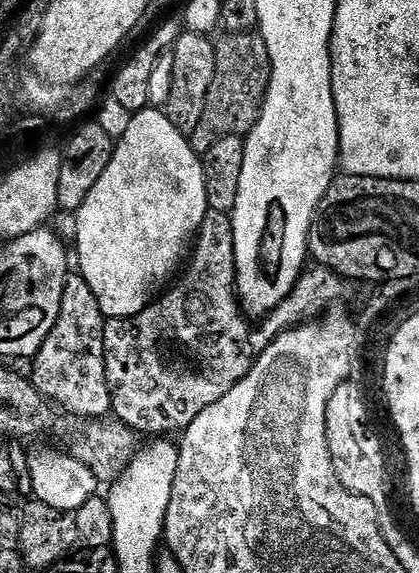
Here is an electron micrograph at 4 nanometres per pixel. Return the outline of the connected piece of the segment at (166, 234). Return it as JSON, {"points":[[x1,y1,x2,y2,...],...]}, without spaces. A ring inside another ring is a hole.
{"points":[[166,110,134,112,129,129,115,144,109,169,101,173,101,181,93,185,93,193,85,197,85,205,81,205,74,216,75,247,79,250,77,271,85,277,89,289,93,289,93,297,97,297,103,316,128,319,155,302,160,292,172,282,171,274,180,270,179,262,183,254,184,259,188,254,208,210,203,160,191,147,190,138,179,131]]}

